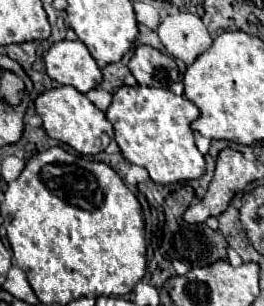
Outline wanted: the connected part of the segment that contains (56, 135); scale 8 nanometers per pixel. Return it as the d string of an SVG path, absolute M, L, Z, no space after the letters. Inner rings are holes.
M56 87L44 91L42 95L38 95L34 105L36 105L36 113L44 121L42 127L48 133L48 137L70 145L74 151L82 155L96 155L104 151L108 143L114 139L112 123L106 119L106 115L92 101L88 101L84 93L76 91L74 87Z

